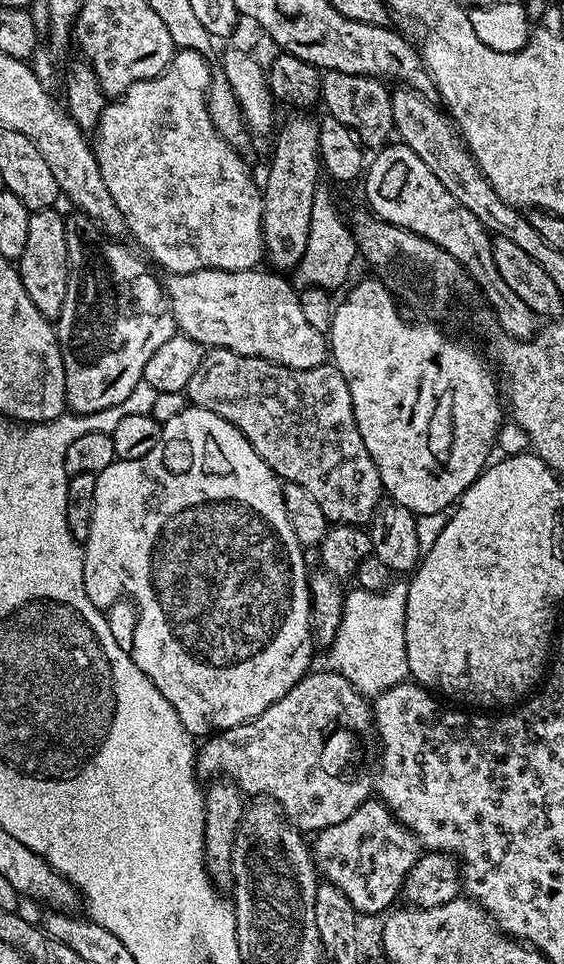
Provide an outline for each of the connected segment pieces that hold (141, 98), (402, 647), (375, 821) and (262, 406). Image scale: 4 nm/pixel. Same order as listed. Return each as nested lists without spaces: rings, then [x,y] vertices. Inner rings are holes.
[[[177,51],[173,55],[169,64],[160,71],[158,76],[149,80],[139,80],[130,85],[124,95],[105,103],[104,112],[100,116],[100,122],[95,129],[94,151],[96,161],[102,170],[102,182],[106,182],[106,190],[110,190],[111,197],[114,198],[114,206],[124,219],[124,226],[127,235],[133,236],[162,267],[165,273],[175,274],[177,272],[197,272],[198,270],[226,270],[227,272],[241,272],[247,268],[256,268],[259,260],[265,259],[264,255],[264,235],[262,234],[262,206],[264,198],[262,188],[259,183],[252,181],[252,176],[248,173],[237,149],[228,144],[218,134],[214,122],[208,113],[208,87],[212,81],[213,71],[208,68],[205,55],[194,51]]]
[[[393,582],[381,592],[362,590],[356,586],[353,592],[345,595],[342,622],[327,649],[327,667],[342,674],[342,678],[346,678],[346,682],[350,682],[350,686],[366,698],[380,696],[409,679],[406,658],[407,597],[408,585],[404,582]]]
[[[376,798],[365,800],[362,806],[358,806],[358,810],[354,810],[354,814],[350,814],[350,818],[342,818],[338,826],[323,828],[321,832],[315,833],[310,847],[317,873],[327,883],[337,887],[350,900],[357,913],[364,916],[372,916],[375,912],[387,913],[397,903],[396,896],[398,900],[406,882],[406,874],[410,874],[414,862],[418,862],[422,855],[416,835],[396,821],[392,811]]]
[[[209,348],[204,353],[204,361],[202,366],[198,366],[194,378],[190,378],[186,389],[186,396],[189,396],[191,403],[195,407],[202,410],[210,410],[214,414],[218,414],[222,418],[226,418],[226,422],[230,422],[238,430],[242,430],[242,434],[250,442],[250,446],[254,446],[254,450],[258,450],[258,454],[262,458],[262,462],[269,464],[281,481],[287,483],[297,483],[314,501],[318,502],[318,506],[322,508],[329,525],[333,524],[358,524],[361,526],[371,525],[372,516],[376,512],[377,506],[382,502],[382,493],[384,487],[380,481],[378,474],[378,466],[374,466],[374,462],[370,458],[370,450],[366,450],[366,442],[362,442],[362,434],[358,434],[358,422],[354,418],[354,402],[350,398],[350,386],[346,386],[346,378],[342,378],[342,374],[337,370],[336,365],[331,362],[325,362],[322,366],[311,368],[310,370],[298,370],[297,368],[287,368],[281,364],[275,364],[269,360],[263,360],[257,356],[243,356],[242,354],[234,354],[225,348]]]

